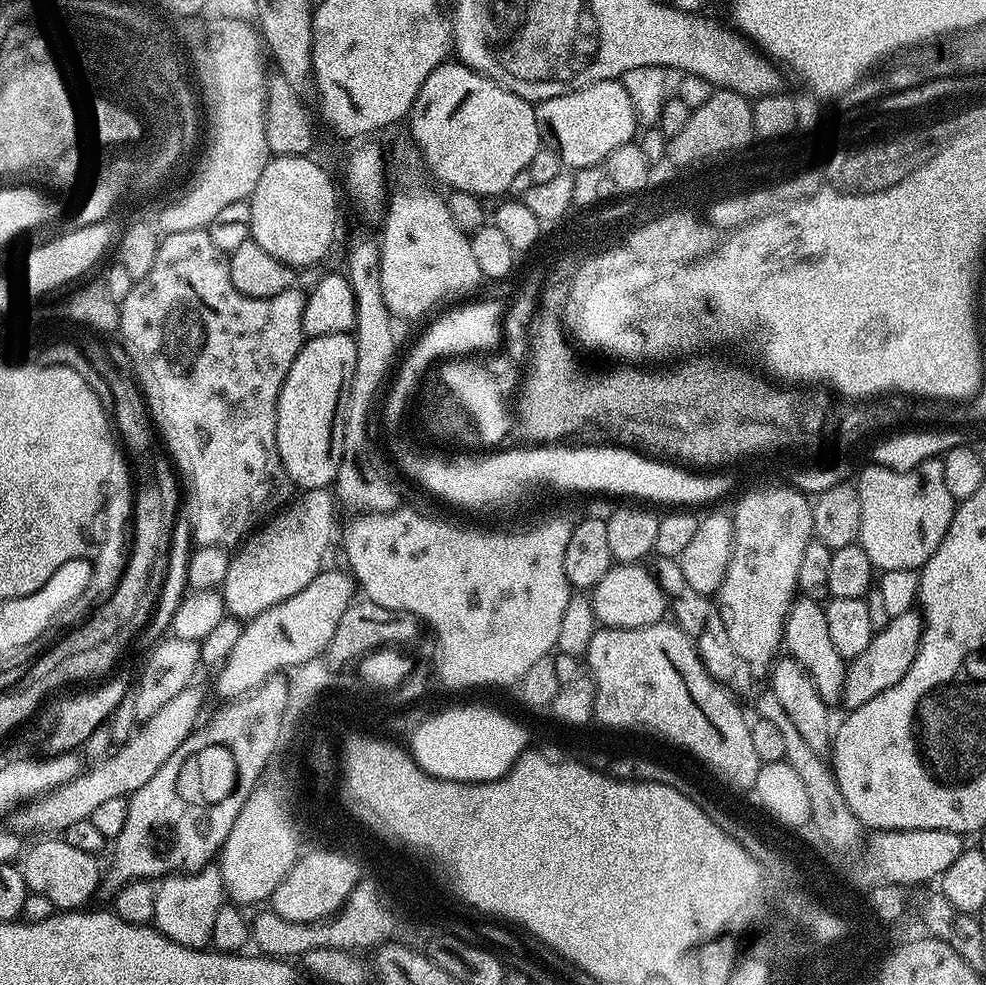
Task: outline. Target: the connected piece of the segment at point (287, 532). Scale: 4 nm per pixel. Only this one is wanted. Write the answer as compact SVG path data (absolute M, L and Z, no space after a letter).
M309 488L301 496L304 497L297 504L289 503L283 510L277 511L263 527L253 531L235 549L222 585L224 607L229 617L239 618L244 622L251 620L252 617L270 610L270 606L298 594L302 586L310 586L313 578L325 567L324 555L327 554L328 543L332 540L338 501L328 488Z

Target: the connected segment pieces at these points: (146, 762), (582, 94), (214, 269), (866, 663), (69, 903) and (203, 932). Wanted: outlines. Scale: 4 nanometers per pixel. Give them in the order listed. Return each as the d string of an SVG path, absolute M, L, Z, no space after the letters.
M189 686L182 690L182 694L170 698L170 702L166 702L166 706L162 706L162 710L154 714L154 718L143 721L127 741L121 743L100 763L93 763L89 772L88 769L81 771L73 780L58 786L45 796L38 796L35 800L12 809L6 820L7 827L17 834L60 834L74 822L91 820L95 808L101 802L106 802L106 798L127 798L146 786L146 782L150 782L150 778L158 774L162 762L166 762L166 758L170 758L170 754L174 754L174 750L178 750L178 746L182 746L182 742L186 742L186 738L201 723L200 707L204 704L204 692L196 687Z
M620 80L593 82L593 84L588 84L573 92L539 101L535 105L535 109L541 137L555 148L556 153L560 156L561 165L572 170L594 166L598 162L602 162L602 158L606 158L614 150L618 150L618 146L633 143L635 136L632 135L635 134L636 128L638 129L638 119L634 106L630 102L630 94L626 94Z
M199 228L182 230L182 234L165 235L158 246L158 254L154 258L154 266L151 267L150 274L135 281L130 294L126 294L126 298L119 301L119 335L124 335L123 343L144 359L144 368L152 375L152 384L160 395L160 416L168 427L166 440L176 440L176 444L180 444L180 452L184 452L184 456L180 456L178 460L184 460L182 468L188 468L188 472L192 472L192 496L196 496L196 529L190 532L190 536L191 539L197 540L195 543L199 547L231 549L239 545L257 525L267 521L273 513L289 503L290 481L282 466L282 458L278 454L276 427L278 426L278 394L282 390L282 382L286 382L286 374L290 374L290 366L294 366L294 358L306 339L302 330L305 293L299 292L298 289L299 287L296 286L287 288L282 294L274 294L274 298L246 298L246 294L234 290L234 282L230 282L228 256L222 250L218 250L218 246L214 246L214 241L205 229Z
M916 610L891 617L881 632L873 632L870 646L866 646L862 654L852 659L844 673L842 704L845 704L845 709L851 710L858 706L866 706L870 698L878 698L882 690L890 690L890 686L900 682L902 674L910 670L918 654L922 633L924 633L924 618Z
M40 838L23 853L22 871L29 892L50 898L58 910L80 910L102 884L102 864L96 856L74 850L63 838Z
M219 867L199 868L197 872L185 872L165 876L155 885L154 918L152 924L166 938L182 946L204 948L211 941L214 917L226 903L226 893Z

